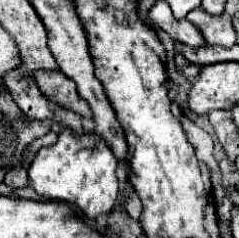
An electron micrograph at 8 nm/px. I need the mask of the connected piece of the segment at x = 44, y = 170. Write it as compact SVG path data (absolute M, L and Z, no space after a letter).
M62 128L56 144L38 150L34 162L30 164L28 176L40 196L76 204L86 218L96 220L100 214L112 212L112 208L118 204L120 188L116 178L116 164L118 160L114 160L110 146L98 134L74 134L70 128Z

